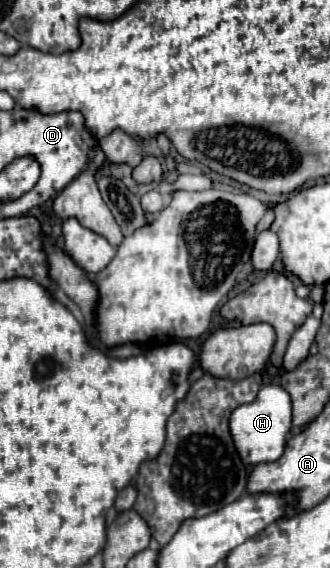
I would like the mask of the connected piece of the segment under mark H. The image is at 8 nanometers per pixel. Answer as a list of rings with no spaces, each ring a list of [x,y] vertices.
[[[264,385],[252,403],[240,405],[230,417],[230,431],[234,445],[246,465],[260,465],[280,459],[286,445],[286,435],[292,427],[290,395],[278,385]]]

